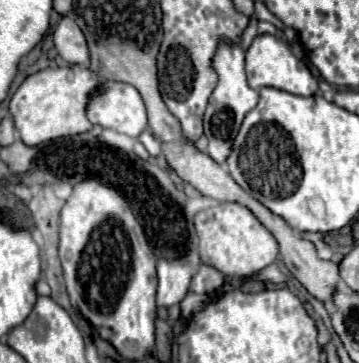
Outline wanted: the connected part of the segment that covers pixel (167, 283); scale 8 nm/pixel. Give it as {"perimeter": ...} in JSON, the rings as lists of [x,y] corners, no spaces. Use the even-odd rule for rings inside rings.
{"perimeter":[[[192,250],[192,252],[188,252],[188,256],[178,258],[174,262],[160,260],[157,263],[157,307],[170,308],[174,304],[180,304],[180,300],[188,292],[192,276],[196,274],[198,262],[200,262],[200,258],[198,258],[196,250]]]}

